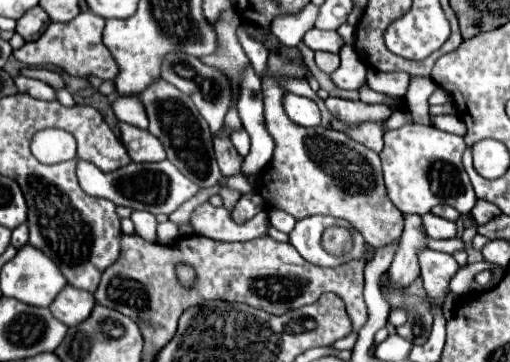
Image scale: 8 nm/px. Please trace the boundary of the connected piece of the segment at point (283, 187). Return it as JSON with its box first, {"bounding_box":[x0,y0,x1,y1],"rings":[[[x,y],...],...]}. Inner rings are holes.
{"bounding_box":[257,46,401,248],"rings":[[[279,46],[279,52],[269,54],[267,72],[263,76],[263,94],[265,94],[265,120],[269,134],[277,142],[273,162],[263,174],[263,184],[257,188],[269,206],[275,206],[295,220],[307,216],[325,214],[333,218],[347,220],[355,230],[359,230],[367,244],[373,248],[383,248],[393,244],[401,236],[401,218],[393,202],[389,202],[381,160],[373,150],[353,142],[347,134],[317,128],[301,128],[291,122],[283,110],[285,88],[279,86],[275,78],[297,78],[303,80],[305,62],[297,46]]]}

